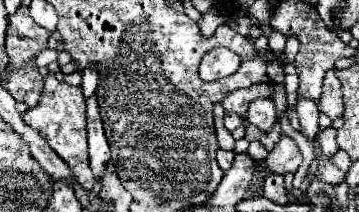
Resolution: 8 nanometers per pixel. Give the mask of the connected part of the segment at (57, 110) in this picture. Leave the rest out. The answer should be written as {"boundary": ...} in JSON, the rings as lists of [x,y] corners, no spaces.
{"boundary":[[[54,76],[44,78],[44,94],[40,98],[40,104],[30,108],[24,114],[24,122],[38,130],[42,138],[48,142],[48,146],[62,158],[66,164],[70,164],[70,170],[74,172],[76,182],[84,190],[92,190],[94,176],[88,164],[88,144],[86,144],[86,100],[80,86],[70,86],[66,82],[56,80]]]}

